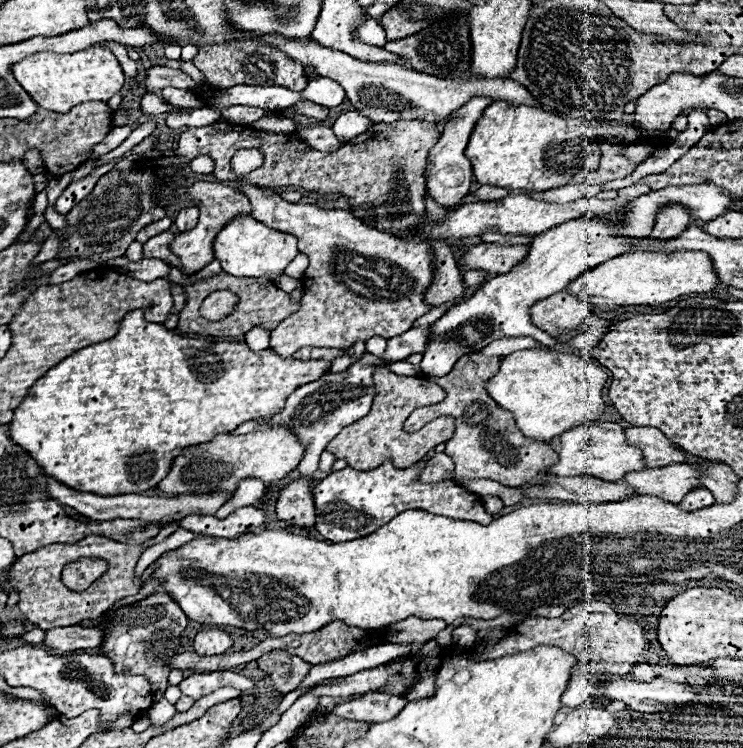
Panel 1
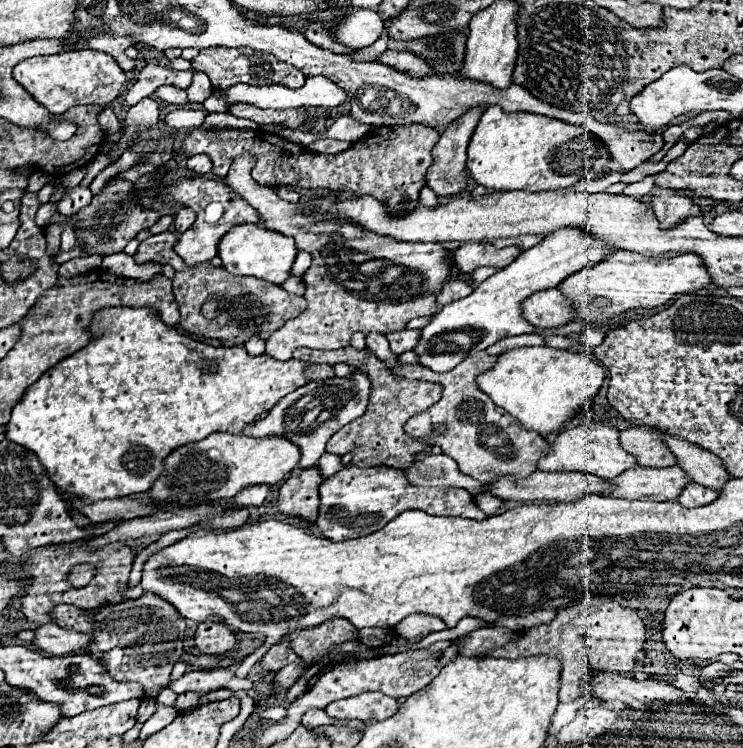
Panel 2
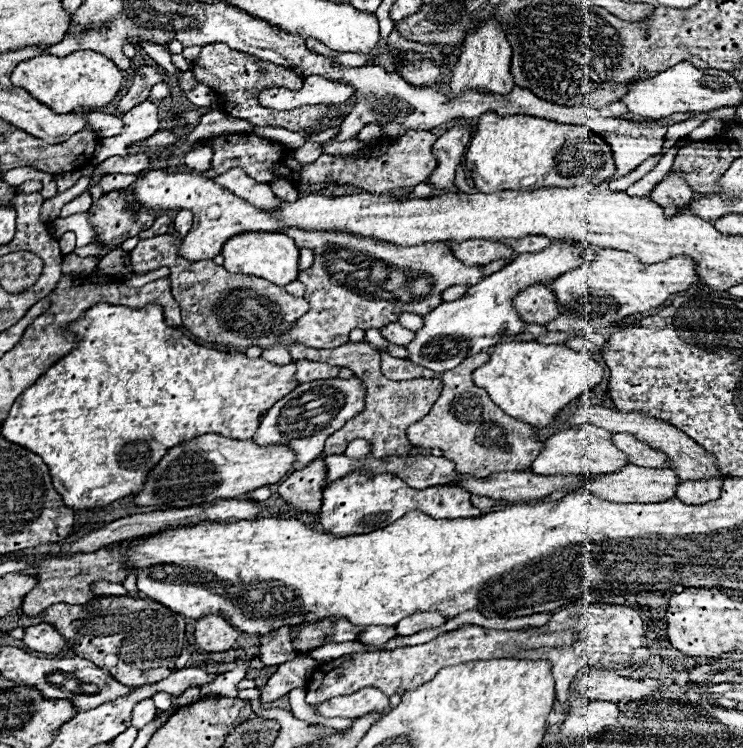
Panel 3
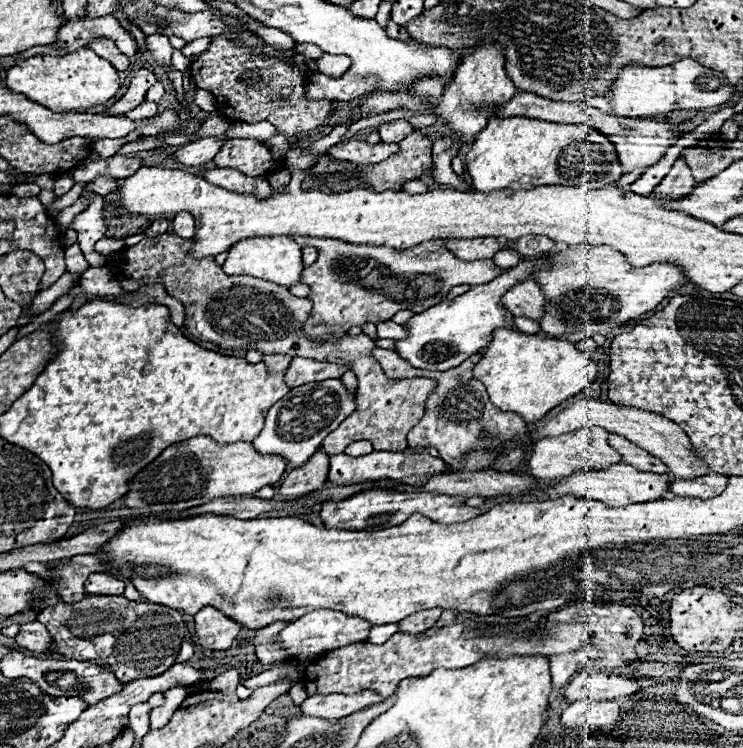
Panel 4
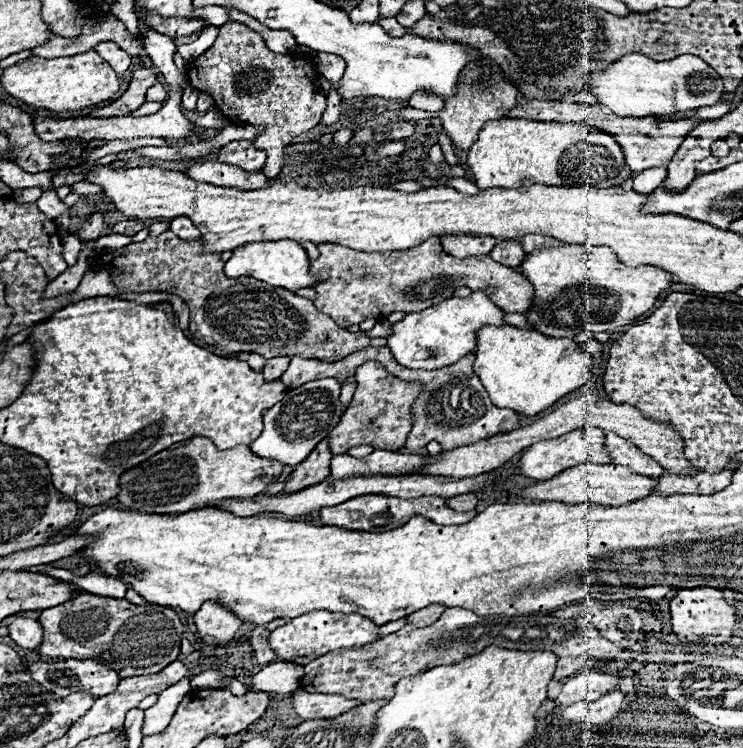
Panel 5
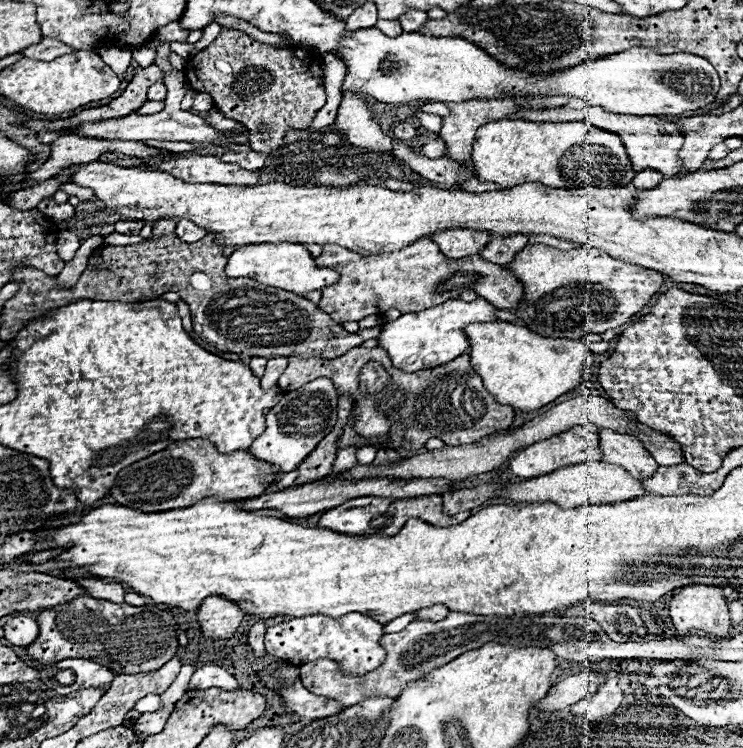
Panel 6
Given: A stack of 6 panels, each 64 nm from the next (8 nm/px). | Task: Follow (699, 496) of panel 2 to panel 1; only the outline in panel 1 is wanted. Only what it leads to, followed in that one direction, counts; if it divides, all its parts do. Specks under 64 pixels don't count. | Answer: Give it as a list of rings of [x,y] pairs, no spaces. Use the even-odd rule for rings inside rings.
[[[694,488],[692,492],[688,492],[688,494],[682,498],[680,508],[692,512],[692,510],[698,510],[698,508],[706,508],[706,506],[710,506],[710,504],[714,504],[714,502],[716,502],[716,500],[714,500],[714,496],[712,496],[710,490],[706,490],[706,488]]]

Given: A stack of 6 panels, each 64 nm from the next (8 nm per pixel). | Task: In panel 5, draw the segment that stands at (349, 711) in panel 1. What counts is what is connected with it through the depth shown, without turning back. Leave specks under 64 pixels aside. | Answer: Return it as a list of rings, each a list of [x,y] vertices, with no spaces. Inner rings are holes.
[[[302,688],[292,692],[292,706],[296,714],[304,720],[312,718],[334,718],[350,708],[358,706],[358,700],[348,700],[344,696],[324,696],[324,694],[308,694]]]

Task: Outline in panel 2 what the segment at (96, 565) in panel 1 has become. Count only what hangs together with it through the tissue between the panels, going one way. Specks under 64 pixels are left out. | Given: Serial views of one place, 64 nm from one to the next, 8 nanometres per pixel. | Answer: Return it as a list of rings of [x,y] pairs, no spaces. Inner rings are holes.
[[[82,564],[82,566],[78,566],[78,568],[74,568],[74,570],[70,572],[70,582],[72,582],[74,586],[82,588],[82,586],[86,586],[86,584],[90,582],[92,576],[94,576],[94,566]]]

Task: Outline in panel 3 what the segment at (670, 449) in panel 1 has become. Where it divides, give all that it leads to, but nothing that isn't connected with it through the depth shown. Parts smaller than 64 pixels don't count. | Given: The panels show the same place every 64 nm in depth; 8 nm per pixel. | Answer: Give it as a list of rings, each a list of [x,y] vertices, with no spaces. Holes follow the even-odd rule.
[[[620,432],[612,436],[612,444],[628,456],[630,464],[638,464],[640,468],[670,468],[670,460],[662,452],[654,452],[648,444],[634,440],[632,434]]]

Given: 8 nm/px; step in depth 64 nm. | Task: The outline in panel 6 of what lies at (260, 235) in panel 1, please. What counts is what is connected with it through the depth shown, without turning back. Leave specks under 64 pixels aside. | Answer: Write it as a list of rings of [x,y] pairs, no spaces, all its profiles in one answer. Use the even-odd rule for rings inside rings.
[[[246,244],[236,250],[228,258],[226,274],[230,278],[252,278],[256,282],[262,282],[266,286],[282,288],[286,292],[294,292],[298,296],[314,290],[322,290],[330,284],[336,284],[338,272],[334,268],[320,268],[314,264],[314,256],[306,250],[304,244]]]

